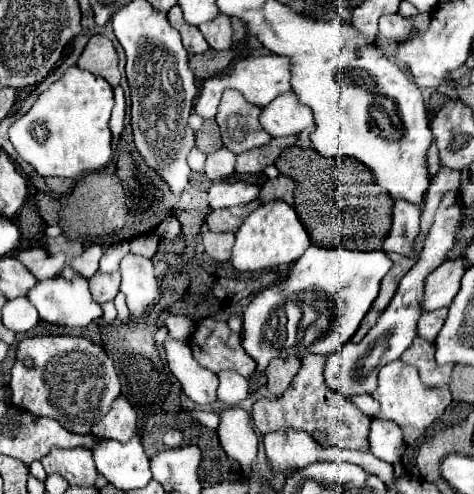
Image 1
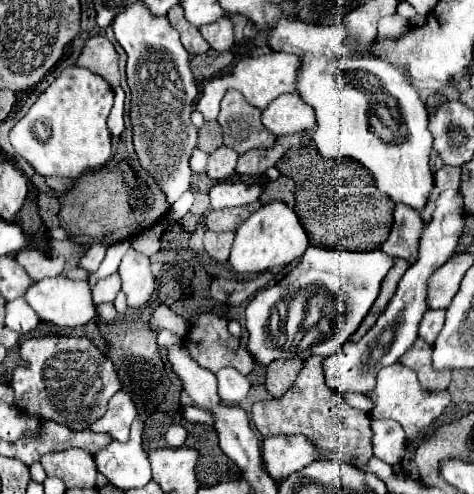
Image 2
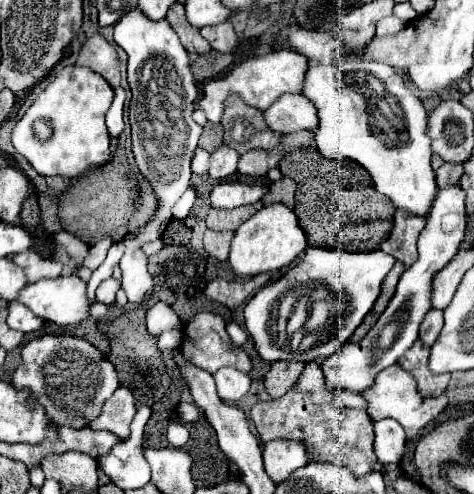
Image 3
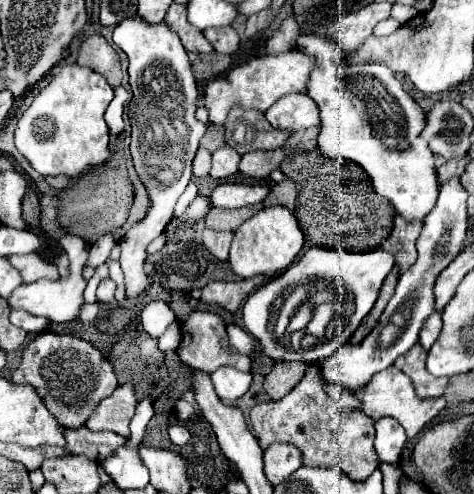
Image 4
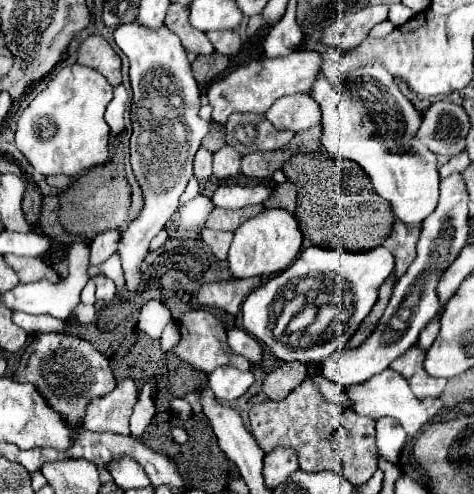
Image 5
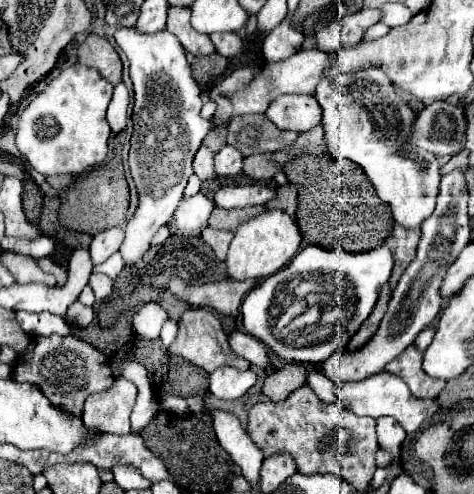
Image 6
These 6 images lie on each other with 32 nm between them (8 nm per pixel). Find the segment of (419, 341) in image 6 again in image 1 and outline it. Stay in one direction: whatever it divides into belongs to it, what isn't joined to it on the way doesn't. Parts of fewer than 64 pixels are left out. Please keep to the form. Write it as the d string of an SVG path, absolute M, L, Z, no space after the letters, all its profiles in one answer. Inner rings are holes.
M434 310L432 312L424 312L418 320L418 336L426 338L428 342L434 342L440 332L440 328L444 326L448 310Z

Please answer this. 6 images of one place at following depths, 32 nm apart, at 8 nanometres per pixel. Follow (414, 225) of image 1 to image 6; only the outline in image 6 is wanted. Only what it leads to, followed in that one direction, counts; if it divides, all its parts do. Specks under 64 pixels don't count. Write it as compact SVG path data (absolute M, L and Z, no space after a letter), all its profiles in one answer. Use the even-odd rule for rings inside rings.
M394 224L390 238L384 242L394 254L394 270L392 270L392 276L388 282L390 288L394 288L398 284L398 278L408 268L408 264L414 260L418 240L420 240L420 230L406 230L400 224Z

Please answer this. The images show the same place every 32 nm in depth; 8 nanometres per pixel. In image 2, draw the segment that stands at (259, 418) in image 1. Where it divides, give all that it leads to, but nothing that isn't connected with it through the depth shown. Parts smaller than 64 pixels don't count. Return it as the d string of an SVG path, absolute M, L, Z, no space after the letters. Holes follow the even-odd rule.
M310 356L304 360L304 368L298 374L294 386L276 400L264 400L256 402L252 406L252 420L256 424L256 430L262 434L262 438L268 436L306 436L318 452L346 452L354 456L354 462L350 462L360 472L366 472L368 460L372 454L372 428L370 418L366 412L350 408L338 392L332 392L324 382L322 372L322 358Z

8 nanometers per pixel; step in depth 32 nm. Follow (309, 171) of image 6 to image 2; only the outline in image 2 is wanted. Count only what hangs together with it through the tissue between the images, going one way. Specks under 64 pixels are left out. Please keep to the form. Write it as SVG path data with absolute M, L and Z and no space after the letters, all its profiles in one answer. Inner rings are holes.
M302 146L302 148L290 148L290 152L284 158L280 158L276 168L280 170L280 174L296 182L294 212L300 218L300 224L304 226L312 246L342 248L342 250L354 250L354 252L356 250L378 250L380 244L388 238L388 232L392 228L394 202L374 186L370 172L360 162L352 158L328 160L320 156L314 146Z

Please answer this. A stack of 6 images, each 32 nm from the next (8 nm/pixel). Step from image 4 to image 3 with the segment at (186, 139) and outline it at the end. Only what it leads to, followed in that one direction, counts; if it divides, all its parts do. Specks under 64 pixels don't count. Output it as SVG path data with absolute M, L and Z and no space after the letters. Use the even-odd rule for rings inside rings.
M138 8L130 10L114 24L114 42L128 54L128 84L132 90L128 110L132 124L132 152L138 170L150 182L158 202L150 220L144 226L130 230L122 240L126 246L120 260L122 288L128 296L128 302L136 304L154 288L152 276L146 270L148 256L144 254L142 246L144 242L152 242L162 236L172 220L172 206L190 186L190 164L204 128L192 118L192 112L196 110L198 88L190 70L188 52L166 20L152 22Z

